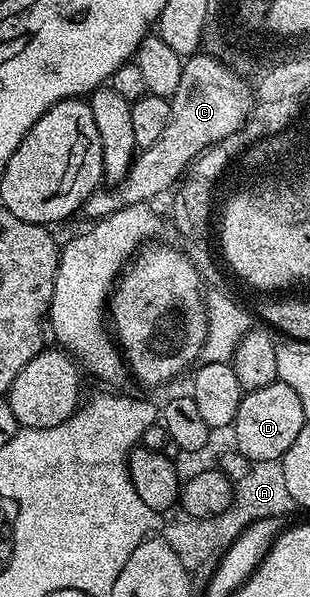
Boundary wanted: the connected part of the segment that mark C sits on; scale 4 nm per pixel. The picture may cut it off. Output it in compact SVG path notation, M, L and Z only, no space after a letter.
M198 53L188 56L182 62L179 89L175 89L173 98L169 100L171 117L167 121L167 129L163 129L163 137L159 137L155 145L144 148L134 158L131 169L119 185L106 186L86 197L83 215L89 221L107 217L127 205L153 201L156 195L163 194L170 186L169 191L178 182L185 160L200 151L206 143L214 145L222 140L240 123L246 105L242 76L213 58L217 57L209 53Z

